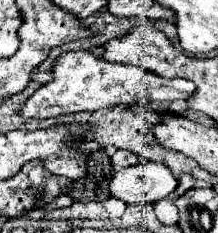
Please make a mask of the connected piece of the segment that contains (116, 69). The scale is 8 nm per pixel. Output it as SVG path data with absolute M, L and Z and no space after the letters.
M68 51L58 57L54 69L54 81L42 85L22 107L22 117L60 117L78 111L98 111L114 105L134 105L134 103L172 103L176 99L188 99L196 85L188 79L164 79L150 71L134 65L108 63L90 51Z

